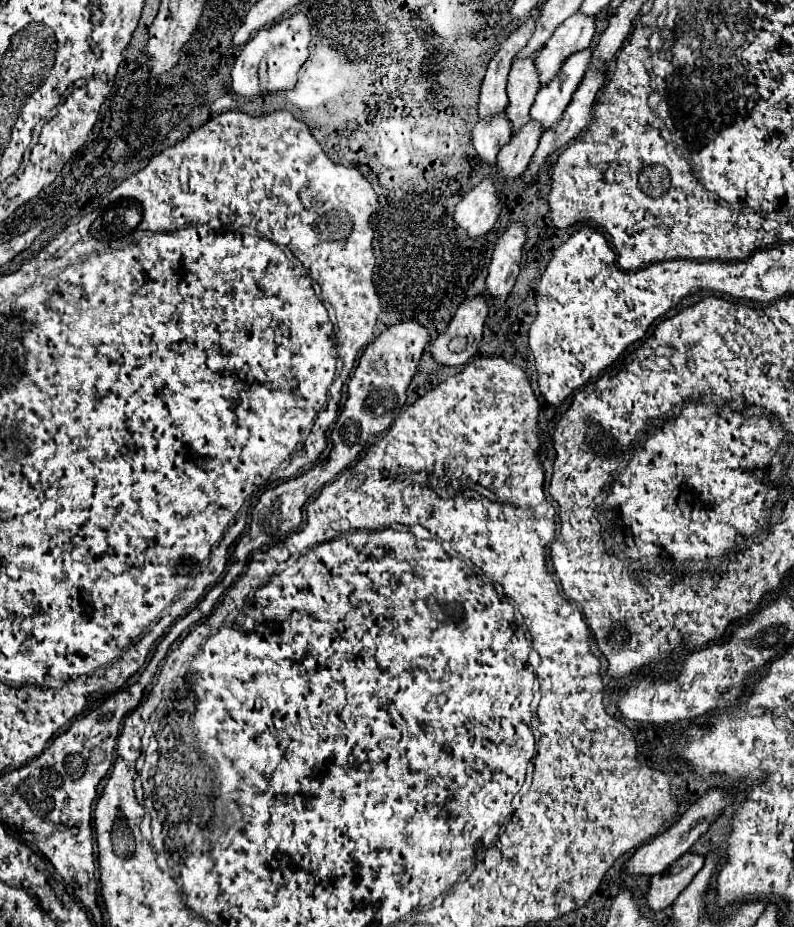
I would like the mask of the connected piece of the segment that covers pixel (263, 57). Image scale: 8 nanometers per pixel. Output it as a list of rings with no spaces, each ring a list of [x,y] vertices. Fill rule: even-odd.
[[[294,13],[272,27],[260,29],[240,51],[232,67],[232,91],[240,97],[262,97],[266,93],[294,89],[298,69],[308,59],[310,19],[304,13]]]

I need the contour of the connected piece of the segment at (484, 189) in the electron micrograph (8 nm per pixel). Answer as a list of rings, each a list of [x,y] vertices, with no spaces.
[[[486,177],[470,193],[466,193],[464,199],[456,205],[454,221],[462,229],[466,229],[470,237],[480,237],[494,227],[500,209],[502,205],[498,199],[496,179]]]

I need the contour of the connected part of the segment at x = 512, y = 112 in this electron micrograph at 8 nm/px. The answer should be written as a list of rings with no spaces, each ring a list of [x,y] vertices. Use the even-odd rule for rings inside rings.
[[[534,53],[532,57],[528,57],[528,59],[518,59],[518,61],[512,65],[510,75],[508,75],[508,85],[506,85],[506,93],[508,93],[506,115],[508,115],[510,123],[512,123],[512,137],[522,129],[524,123],[530,121],[528,111],[530,111],[530,107],[532,107],[532,101],[534,101],[538,89],[540,89],[538,73],[536,73],[536,69],[534,69],[534,57],[536,57],[536,53]]]

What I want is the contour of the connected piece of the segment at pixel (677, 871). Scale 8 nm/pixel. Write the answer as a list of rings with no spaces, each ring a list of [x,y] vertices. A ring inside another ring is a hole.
[[[686,853],[678,861],[674,861],[666,871],[652,875],[648,891],[646,891],[646,905],[650,911],[662,911],[676,901],[676,897],[690,885],[694,875],[702,869],[704,857]]]

